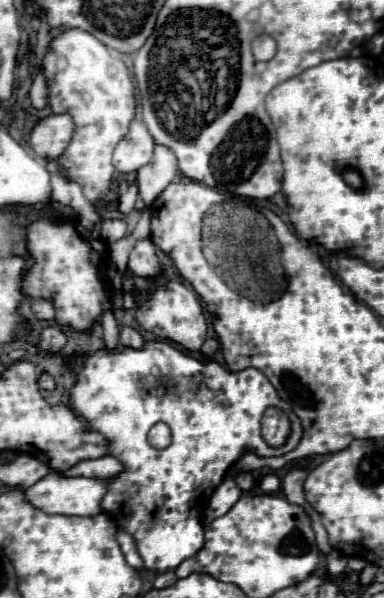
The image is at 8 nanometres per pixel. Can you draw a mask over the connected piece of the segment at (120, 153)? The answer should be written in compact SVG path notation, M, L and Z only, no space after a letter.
M133 120L125 138L115 146L113 166L119 172L137 172L153 156L155 142L141 120Z

